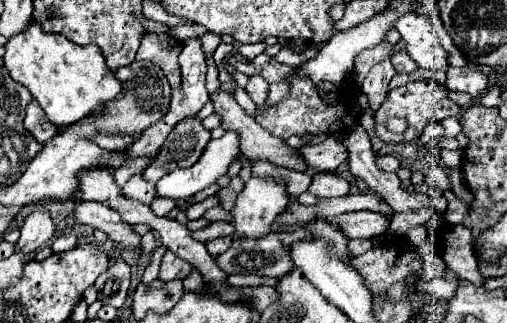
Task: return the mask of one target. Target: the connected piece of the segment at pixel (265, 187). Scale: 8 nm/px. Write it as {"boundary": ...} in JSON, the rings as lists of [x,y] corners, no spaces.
{"boundary":[[[252,177],[234,201],[230,211],[232,225],[246,239],[262,239],[272,231],[276,217],[288,205],[282,181]]]}

